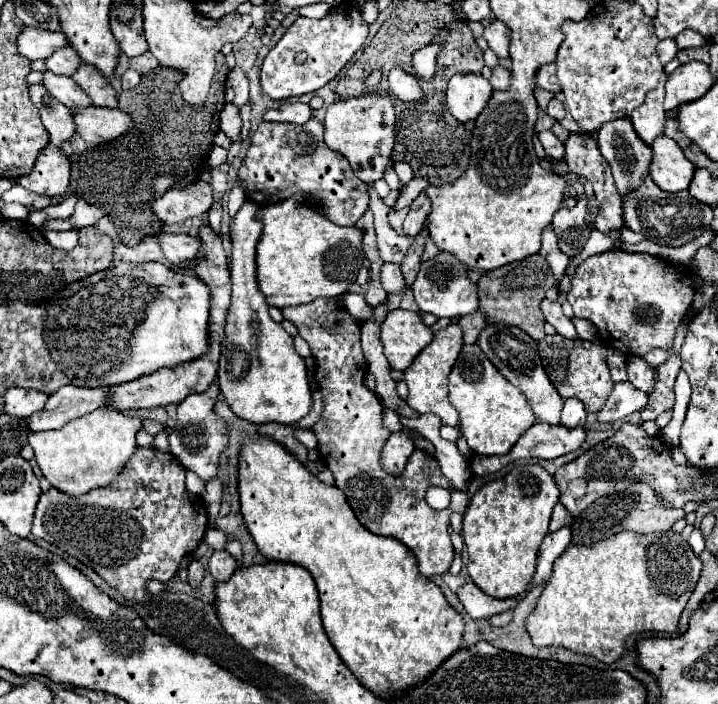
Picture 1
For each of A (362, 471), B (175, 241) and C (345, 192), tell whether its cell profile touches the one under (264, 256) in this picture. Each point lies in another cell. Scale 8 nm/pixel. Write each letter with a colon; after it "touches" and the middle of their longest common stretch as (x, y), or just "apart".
A: touches (307, 303)
B: apart
C: touches (328, 217)

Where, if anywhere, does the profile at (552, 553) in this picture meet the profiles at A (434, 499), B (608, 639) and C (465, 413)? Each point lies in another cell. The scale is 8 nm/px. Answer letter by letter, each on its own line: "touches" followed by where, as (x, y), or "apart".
A: apart
B: touches (553, 564)
C: apart

